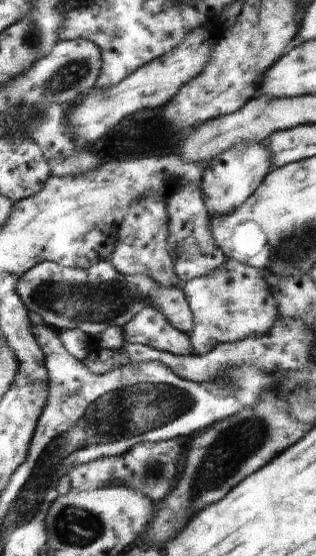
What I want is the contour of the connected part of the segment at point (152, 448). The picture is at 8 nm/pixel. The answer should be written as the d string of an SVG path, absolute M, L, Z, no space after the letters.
M171 439L160 443L137 443L131 452L123 456L104 458L75 467L69 477L71 478L72 491L92 491L104 489L109 486L125 486L140 492L152 503L162 502L170 493L181 466L178 458L181 458L180 440Z

